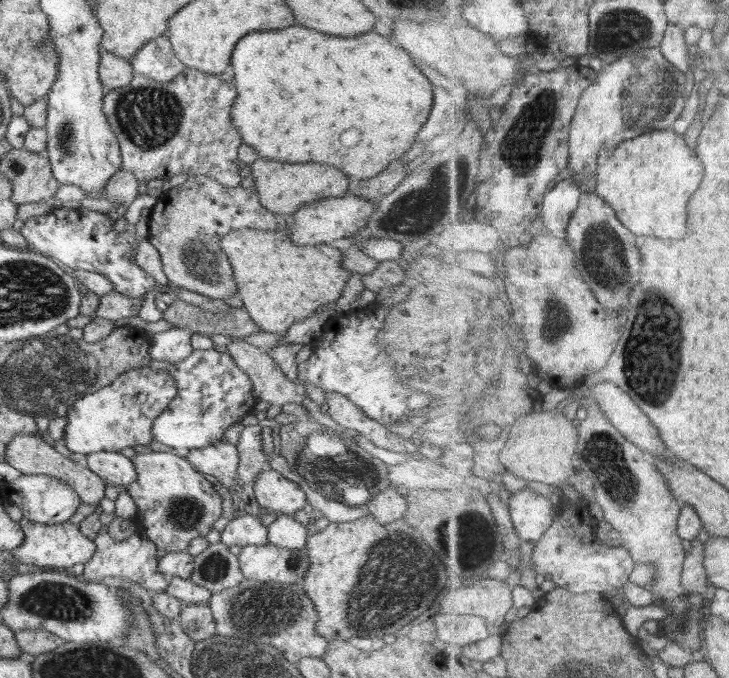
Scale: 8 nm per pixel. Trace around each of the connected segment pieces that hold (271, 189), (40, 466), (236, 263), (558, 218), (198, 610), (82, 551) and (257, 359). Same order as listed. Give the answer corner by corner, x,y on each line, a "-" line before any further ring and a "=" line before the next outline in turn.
262,158
255,160
251,167
262,206
283,216
292,215
304,205
320,199
343,197
349,192
351,183
350,178
346,178
340,170
334,170
326,164
280,164
=
23,434
15,436
6,448
6,460
10,466
21,474
44,474
63,480
75,490
75,493
81,498
82,504
99,504
100,500
104,498
104,490
108,484
102,477
98,477
98,474
95,474
92,470
80,466
78,462
72,462
68,457
62,456
60,452
56,452
40,435
=
233,230
220,240
220,247
230,259
244,307
266,332
284,333
293,324
314,316
325,304
333,304
352,275
343,269
343,252
327,244
296,246
286,230
=
572,178
560,181
545,196
544,222
560,238
569,238
570,221
580,208
583,194
578,182
=
208,604
183,606
179,619
183,631
193,641
206,640
217,632
215,620
=
22,517
19,521
21,529
24,531
25,539
23,544
13,550
15,563
34,564
40,569
58,571
71,568
74,564
88,563
96,550
93,540
82,535
79,526
69,520
58,524
42,524
=
236,338
235,341
231,341
227,345
227,352
230,353
230,356
234,359
234,362
238,365
238,368
241,368
242,372
245,372
248,375
251,382
253,395
258,401
269,402
270,404
281,406
284,404
296,403
301,404
305,408
302,404
302,402
304,402
304,398
307,396
304,385
300,384
300,382
296,383
295,381
290,380
278,364
274,362
274,359
269,355
267,350

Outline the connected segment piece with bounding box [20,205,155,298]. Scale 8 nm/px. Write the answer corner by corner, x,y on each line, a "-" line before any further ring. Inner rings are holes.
67,205
54,208
50,213
31,217
24,222
20,230
28,242
28,248
49,256
61,267
71,270
87,270
106,276
113,284
113,290
125,294
128,298
138,298
147,294
155,284
155,280
136,263
130,261
135,246
135,232
117,232
110,214
83,208
70,209

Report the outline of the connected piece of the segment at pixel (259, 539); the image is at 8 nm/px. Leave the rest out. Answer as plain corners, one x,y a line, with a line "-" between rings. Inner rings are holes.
245,514
235,516
221,533
221,542
226,546
263,545
267,539
267,527
261,523
260,516

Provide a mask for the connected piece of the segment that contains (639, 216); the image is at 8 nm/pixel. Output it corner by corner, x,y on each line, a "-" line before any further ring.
660,130
658,134
644,134
624,141
617,148
604,148
601,152
601,165
596,192
618,211
619,217
636,233
662,238
686,238
690,234
690,200
694,192
700,190
706,178
706,166
698,152
688,144
686,136
676,130

